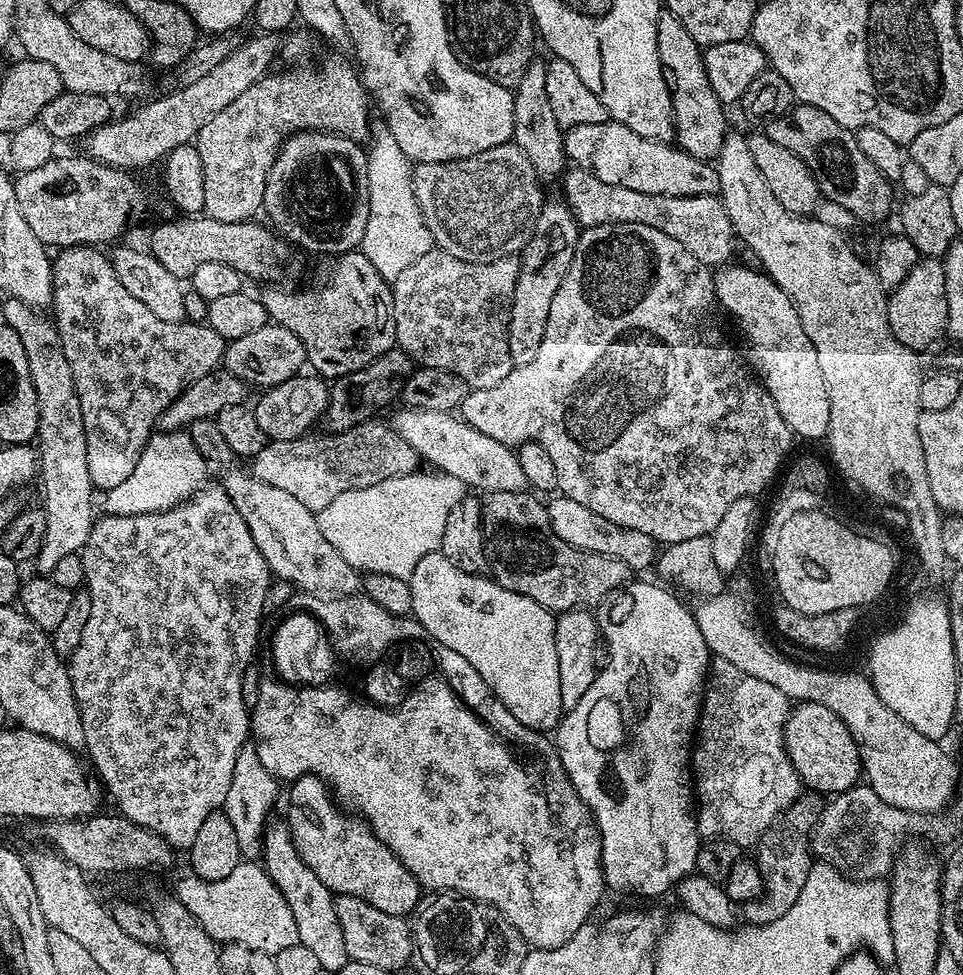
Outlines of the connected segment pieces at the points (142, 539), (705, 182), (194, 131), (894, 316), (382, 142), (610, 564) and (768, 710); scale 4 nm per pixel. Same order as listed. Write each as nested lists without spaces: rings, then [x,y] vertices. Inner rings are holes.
[[[204,486],[164,512],[137,516],[104,514],[101,517],[101,520],[100,517],[93,519],[90,538],[86,538],[80,552],[84,563],[84,584],[90,594],[90,618],[86,621],[86,630],[82,630],[82,642],[78,642],[68,664],[74,698],[82,718],[84,748],[103,791],[107,795],[109,792],[113,802],[120,807],[117,808],[119,815],[166,838],[172,849],[186,850],[194,842],[202,822],[206,822],[212,812],[223,809],[226,790],[230,790],[230,778],[234,774],[234,758],[238,758],[238,750],[242,750],[250,740],[250,707],[244,701],[244,675],[260,640],[260,619],[266,616],[264,603],[270,583],[268,563],[266,558],[262,558],[262,550],[254,546],[250,526],[242,522],[242,514],[238,514],[234,502],[230,502],[220,486]]]
[[[590,122],[567,129],[564,133],[564,154],[583,172],[594,174],[602,182],[610,182],[610,186],[638,190],[638,194],[715,196],[720,190],[718,174],[709,161],[694,158],[671,143],[642,138],[642,134],[634,134],[626,126],[615,122]]]
[[[276,34],[255,35],[250,38],[248,36],[228,58],[219,62],[210,74],[204,75],[198,82],[179,88],[176,92],[157,95],[157,100],[142,105],[136,113],[133,111],[96,129],[87,137],[87,155],[111,168],[135,170],[155,160],[156,163],[163,161],[178,146],[193,143],[202,126],[206,126],[206,122],[210,122],[218,110],[226,110],[226,106],[230,106],[238,94],[250,90],[250,86],[267,76],[275,65],[272,63],[276,60],[276,52],[278,56],[281,51],[281,37]]]
[[[935,257],[922,258],[895,291],[889,293],[887,320],[898,342],[908,349],[922,352],[924,348],[941,340],[946,328],[946,280],[943,263]]]
[[[376,118],[370,124],[370,143],[368,154],[368,221],[366,234],[360,248],[366,258],[389,282],[396,280],[410,262],[422,254],[432,251],[432,235],[422,218],[422,210],[416,201],[412,189],[413,161],[402,154],[402,146],[390,134],[390,126],[382,118]]]
[[[528,490],[490,492],[483,497],[480,517],[484,523],[484,559],[491,579],[497,584],[506,590],[514,590],[514,594],[526,594],[526,598],[534,598],[538,606],[547,608],[553,614],[559,614],[569,612],[571,608],[595,605],[633,579],[633,569],[628,568],[624,560],[578,550],[570,546],[570,542],[562,542],[562,538],[554,534],[545,501],[535,498],[540,499]]]
[[[726,658],[711,661],[690,761],[694,800],[698,805],[696,828],[705,841],[729,840],[741,850],[751,849],[759,845],[761,838],[787,812],[788,807],[800,799],[802,781],[784,745],[784,727],[789,711],[789,698],[778,690],[778,686],[770,686],[770,682],[754,678],[754,674],[746,674],[746,670],[738,670],[738,666],[726,662]]]

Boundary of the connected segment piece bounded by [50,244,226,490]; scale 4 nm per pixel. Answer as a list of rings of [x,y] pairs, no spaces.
[[[78,244],[55,253],[50,312],[62,342],[62,354],[66,354],[66,362],[70,362],[74,390],[82,406],[90,478],[97,489],[107,490],[126,482],[139,465],[143,448],[157,431],[161,414],[198,378],[221,367],[226,342],[207,322],[162,322],[162,318],[157,318],[118,282],[111,259],[100,252],[103,251],[99,247]]]

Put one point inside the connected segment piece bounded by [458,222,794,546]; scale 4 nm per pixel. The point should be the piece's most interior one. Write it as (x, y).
(651, 419)

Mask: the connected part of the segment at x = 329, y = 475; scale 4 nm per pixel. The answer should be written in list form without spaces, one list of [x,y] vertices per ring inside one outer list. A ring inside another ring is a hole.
[[[380,418],[362,422],[345,432],[323,435],[305,434],[297,440],[269,440],[256,456],[251,457],[251,474],[270,486],[278,486],[278,490],[286,490],[286,494],[298,498],[302,506],[318,513],[346,490],[374,486],[386,478],[417,471],[416,451]]]

